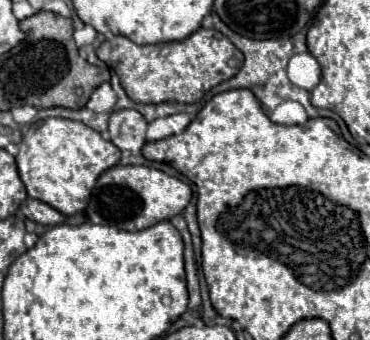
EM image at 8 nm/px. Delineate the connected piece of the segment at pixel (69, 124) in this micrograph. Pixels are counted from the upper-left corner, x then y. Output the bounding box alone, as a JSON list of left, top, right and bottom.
[17,118,121,216]

